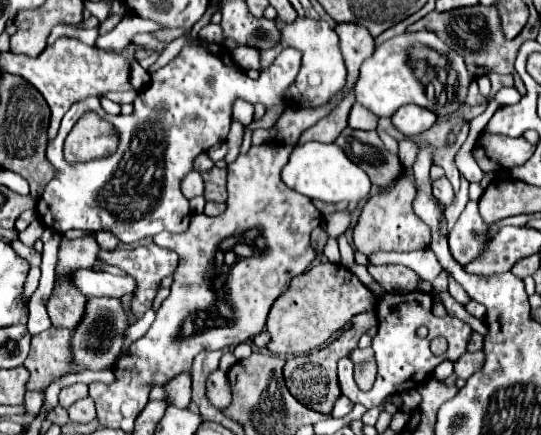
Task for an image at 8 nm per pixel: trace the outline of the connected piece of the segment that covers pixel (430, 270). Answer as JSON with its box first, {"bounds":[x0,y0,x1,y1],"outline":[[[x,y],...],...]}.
{"bounds":[368,249,442,281],"outline":[[[430,249],[414,251],[414,253],[380,253],[380,255],[376,253],[376,255],[370,255],[368,259],[372,265],[384,265],[384,263],[406,265],[426,281],[434,281],[442,273],[440,263],[438,263],[434,251],[430,251]]]}

